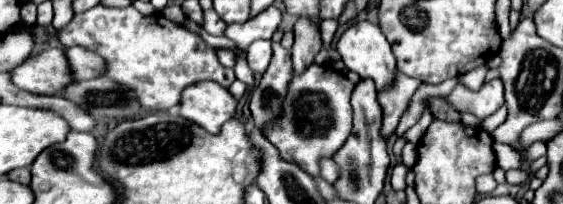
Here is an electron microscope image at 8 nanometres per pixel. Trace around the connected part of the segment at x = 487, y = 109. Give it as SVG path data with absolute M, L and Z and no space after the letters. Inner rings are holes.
M499 78L483 84L479 92L474 92L463 86L460 82L453 88L453 92L445 98L445 102L459 110L475 114L479 120L491 116L499 106L503 106L503 82Z

